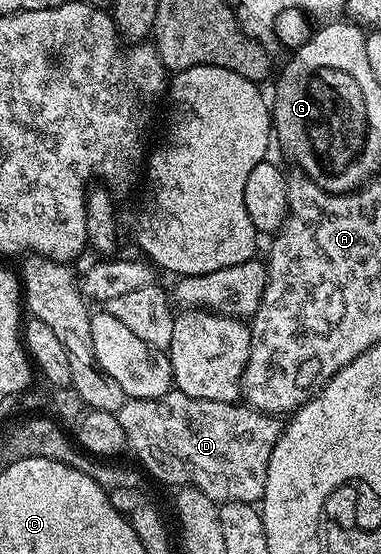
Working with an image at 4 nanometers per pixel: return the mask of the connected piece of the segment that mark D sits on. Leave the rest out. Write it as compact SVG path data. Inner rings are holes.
M171 389L163 397L154 399L126 398L125 404L116 415L119 424L123 425L128 450L133 451L134 457L142 463L140 466L149 475L153 474L159 482L198 487L219 505L260 502L263 489L266 488L271 449L278 443L283 430L282 420L278 416L255 410L241 401L207 401L199 397L187 397L187 393L176 389Z

